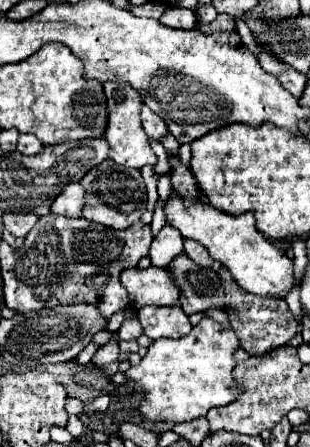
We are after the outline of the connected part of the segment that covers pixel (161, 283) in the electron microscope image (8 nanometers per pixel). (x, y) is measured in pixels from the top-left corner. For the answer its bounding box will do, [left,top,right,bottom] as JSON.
[120,269,180,305]

